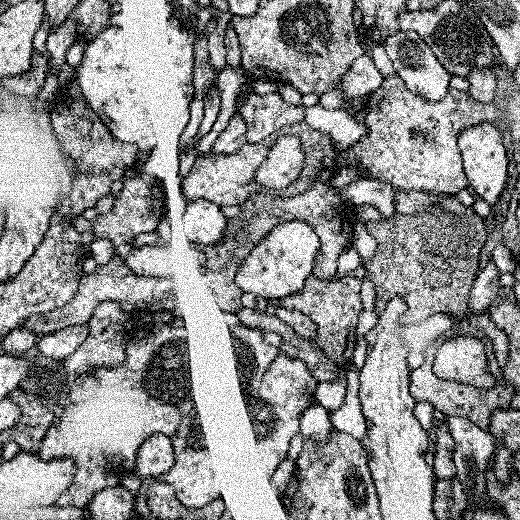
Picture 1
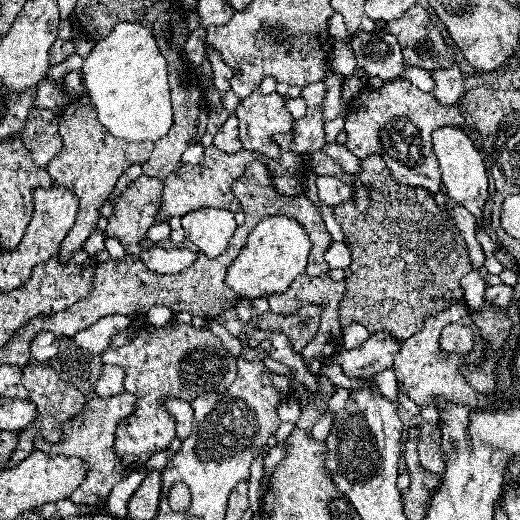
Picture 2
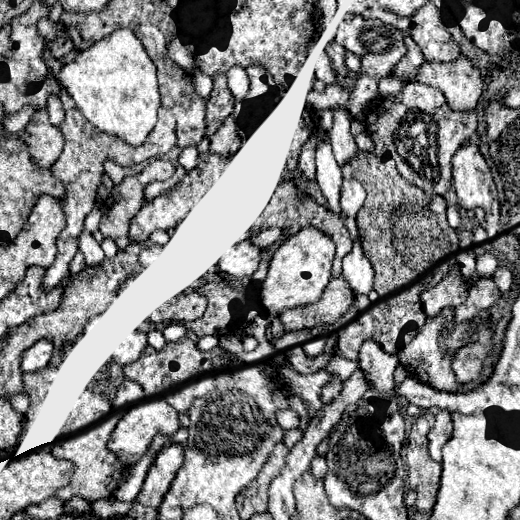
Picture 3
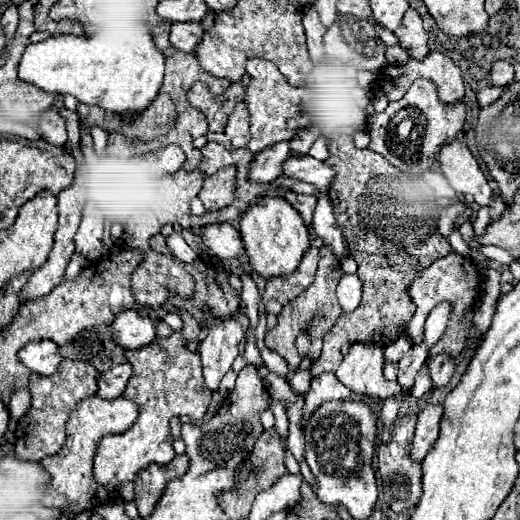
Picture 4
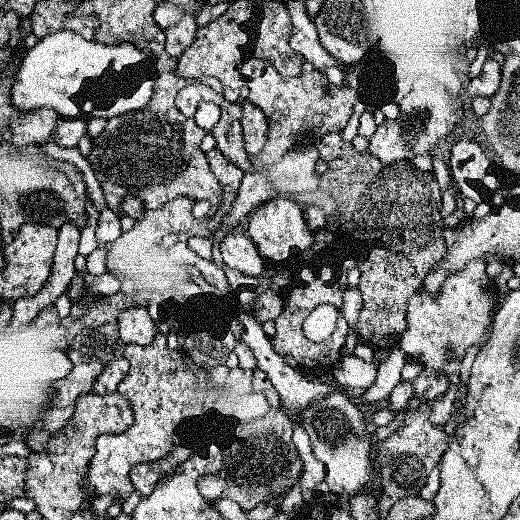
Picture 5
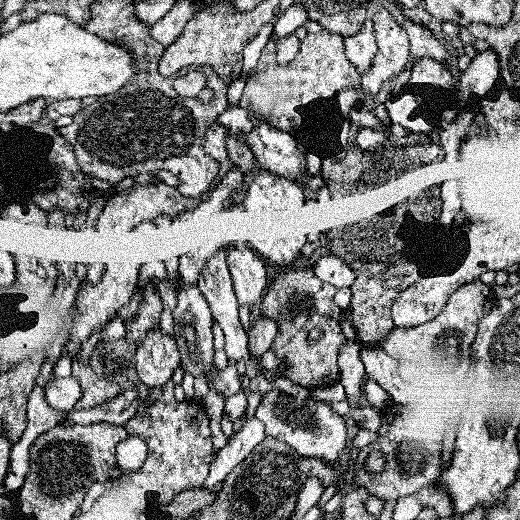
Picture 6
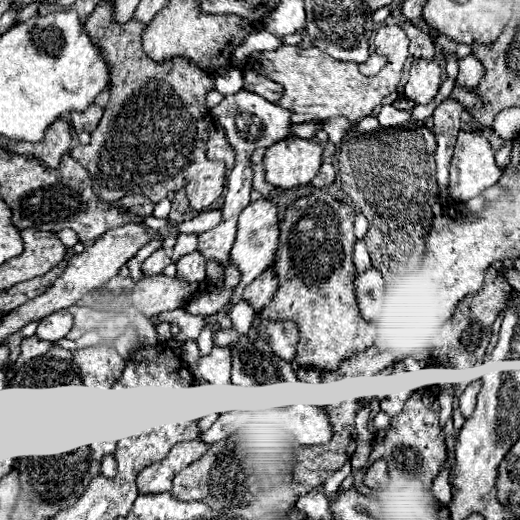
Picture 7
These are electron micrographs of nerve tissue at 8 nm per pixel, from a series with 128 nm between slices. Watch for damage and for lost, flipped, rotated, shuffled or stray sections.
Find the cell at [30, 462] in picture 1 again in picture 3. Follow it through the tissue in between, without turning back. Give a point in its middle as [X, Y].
[22, 482]

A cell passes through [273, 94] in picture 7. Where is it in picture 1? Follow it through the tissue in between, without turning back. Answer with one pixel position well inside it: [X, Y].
[230, 140]

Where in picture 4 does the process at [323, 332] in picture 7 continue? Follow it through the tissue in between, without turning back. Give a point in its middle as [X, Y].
[320, 304]

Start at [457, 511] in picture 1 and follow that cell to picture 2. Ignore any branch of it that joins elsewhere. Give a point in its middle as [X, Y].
[422, 484]

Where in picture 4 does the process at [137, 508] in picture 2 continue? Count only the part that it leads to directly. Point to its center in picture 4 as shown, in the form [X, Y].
[150, 485]

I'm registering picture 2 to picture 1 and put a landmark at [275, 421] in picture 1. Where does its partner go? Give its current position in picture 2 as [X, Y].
[254, 426]

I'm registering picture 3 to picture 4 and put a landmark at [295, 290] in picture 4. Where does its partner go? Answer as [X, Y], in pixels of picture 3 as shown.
[315, 315]

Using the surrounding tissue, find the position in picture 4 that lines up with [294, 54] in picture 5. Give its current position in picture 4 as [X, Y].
[297, 60]

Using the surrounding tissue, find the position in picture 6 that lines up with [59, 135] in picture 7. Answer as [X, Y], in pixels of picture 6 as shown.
[40, 116]

